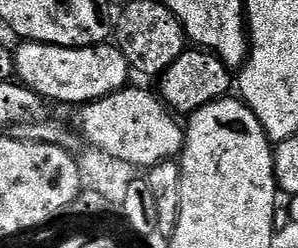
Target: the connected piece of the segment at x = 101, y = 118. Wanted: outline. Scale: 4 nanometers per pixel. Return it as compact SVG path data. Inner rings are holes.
M133 87L120 88L101 100L74 107L71 124L90 149L105 151L122 165L148 170L165 160L180 157L185 146L185 130L182 121L177 121L180 119L156 91Z

